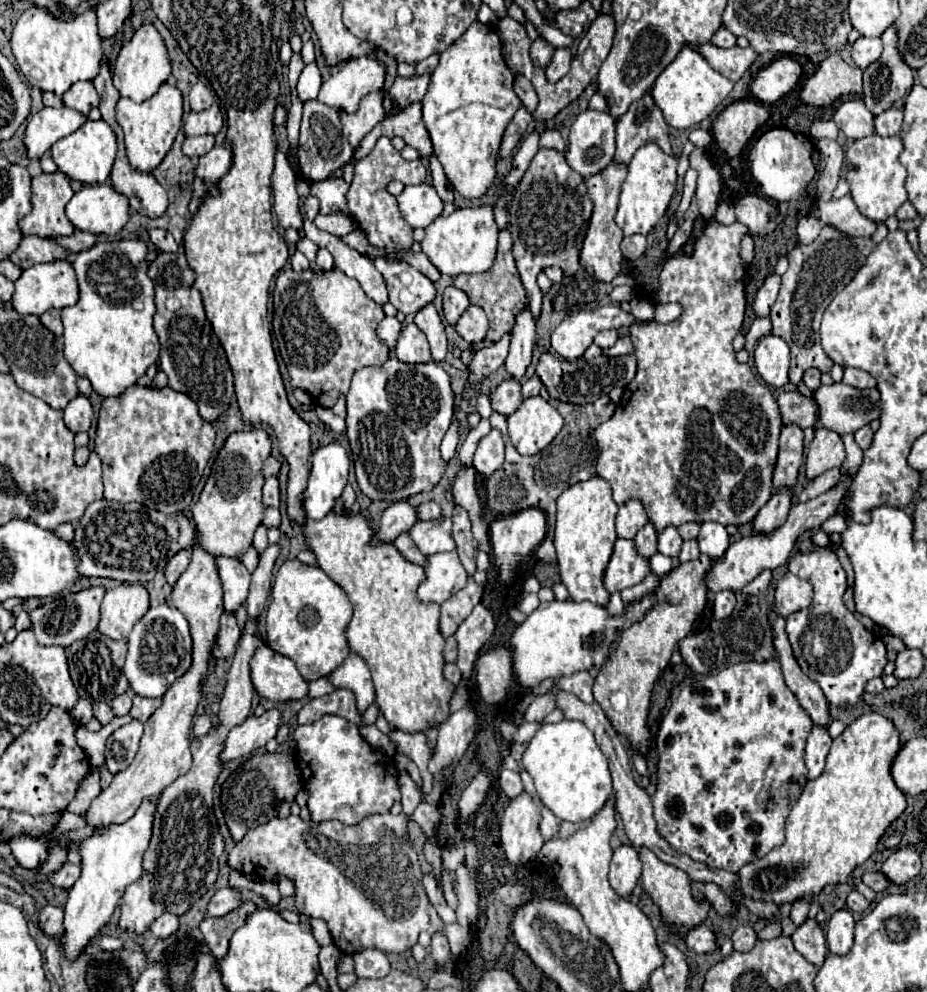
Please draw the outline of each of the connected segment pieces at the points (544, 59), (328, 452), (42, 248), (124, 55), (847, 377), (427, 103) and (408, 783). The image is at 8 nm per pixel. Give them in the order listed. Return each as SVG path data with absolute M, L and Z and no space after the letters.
M536 38L536 40L532 42L530 58L532 58L532 62L534 62L536 66L546 68L546 66L550 64L552 56L554 56L554 48L552 48L552 44L548 44L544 38Z
M328 442L314 450L312 472L304 494L304 508L308 518L324 518L340 500L348 482L350 460L340 442Z
M26 236L22 238L18 250L10 256L14 264L20 268L30 268L34 264L52 262L52 260L70 260L70 252L56 244L52 238L40 238L40 236Z
M152 24L140 26L134 34L122 44L116 64L114 64L114 88L120 92L122 98L130 98L134 102L144 102L152 98L160 84L170 78L170 60L166 54L166 46Z
M844 368L844 382L854 388L872 388L872 376L858 368Z
M474 22L452 46L448 46L440 54L440 64L432 72L430 86L426 96L422 98L422 112L424 112L424 126L432 138L434 154L440 160L448 182L458 190L464 198L482 198L488 188L494 184L498 176L498 154L500 154L500 140L504 136L504 128L510 124L516 110L522 106L520 98L512 90L514 74L506 66L502 52L502 44L494 28Z
M400 774L398 776L398 786L400 786L400 796L402 796L402 810L404 814L412 814L412 810L422 802L422 794L416 786L416 782L410 778L410 774Z

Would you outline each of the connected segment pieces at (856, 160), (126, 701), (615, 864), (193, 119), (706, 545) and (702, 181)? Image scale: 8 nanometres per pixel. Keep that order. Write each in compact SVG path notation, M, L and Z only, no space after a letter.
M870 134L866 138L856 140L846 150L846 182L850 184L850 194L858 206L858 210L876 222L884 222L888 216L896 214L896 210L908 200L908 192L904 188L906 168L900 164L898 156L902 152L900 136L882 138L878 134Z
M128 690L128 692L120 694L120 696L116 696L116 698L112 700L110 706L112 706L112 710L114 710L116 716L124 716L124 714L128 714L130 708L132 708L132 692Z
M632 846L616 848L610 862L610 874L608 874L612 890L618 896L628 898L640 880L640 870L642 866L640 866L636 848Z
M212 104L204 112L190 112L184 130L186 136L200 136L200 134L218 134L224 124L224 116L218 104Z
M704 522L696 540L700 544L700 554L706 554L714 562L724 556L726 548L730 544L726 528L718 522Z
M694 148L694 152L690 154L690 166L698 170L696 200L698 200L698 206L700 206L700 214L704 218L712 218L722 187L720 174L708 162L704 150L700 150L700 148Z

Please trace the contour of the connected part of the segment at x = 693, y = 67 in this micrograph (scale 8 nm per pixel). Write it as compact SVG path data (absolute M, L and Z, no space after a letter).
M684 46L680 54L674 58L674 62L656 78L652 86L652 96L656 106L662 110L666 124L684 130L708 118L716 110L716 106L732 92L732 88L734 82L716 72L698 50Z

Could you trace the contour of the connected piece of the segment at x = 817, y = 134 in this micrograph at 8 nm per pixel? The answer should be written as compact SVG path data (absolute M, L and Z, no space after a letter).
M828 120L828 122L812 122L810 134L812 134L814 140L822 140L822 138L836 140L838 138L838 128L836 128L836 124L832 120Z

